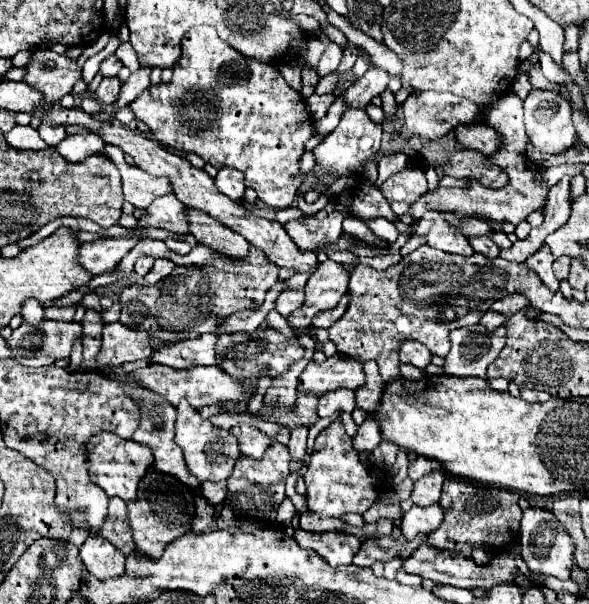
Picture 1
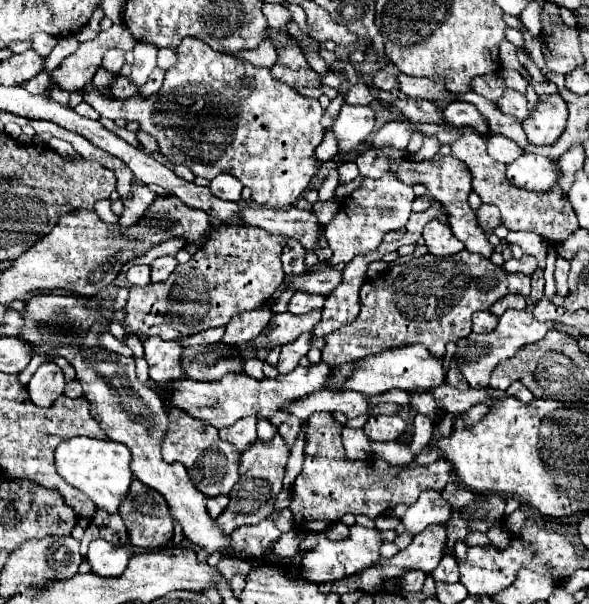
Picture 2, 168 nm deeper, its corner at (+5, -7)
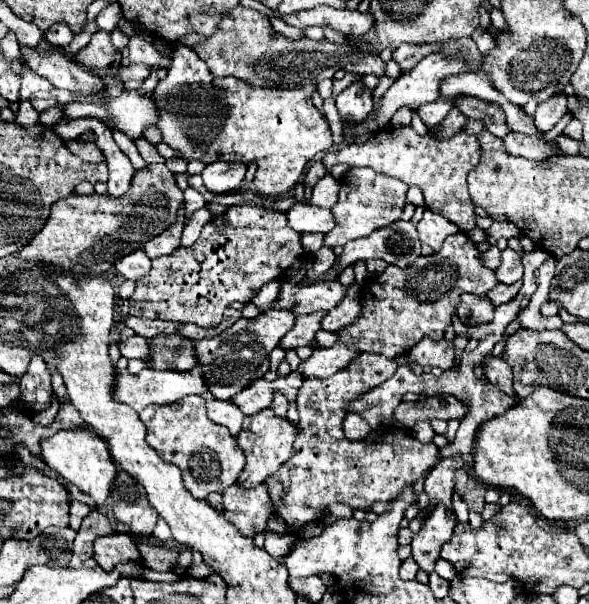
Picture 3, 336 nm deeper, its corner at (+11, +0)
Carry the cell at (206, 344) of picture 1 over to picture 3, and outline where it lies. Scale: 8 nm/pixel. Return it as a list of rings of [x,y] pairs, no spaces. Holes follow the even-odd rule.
[[[134,335],[126,341],[120,341],[120,353],[126,357],[126,359],[142,359],[142,361],[150,361],[150,339],[142,337],[142,335]]]

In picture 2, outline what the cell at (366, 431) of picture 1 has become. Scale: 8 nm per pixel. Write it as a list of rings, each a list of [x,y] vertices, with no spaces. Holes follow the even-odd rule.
[[[370,416],[368,424],[364,428],[366,436],[374,442],[386,442],[396,440],[406,430],[406,422],[400,416]]]

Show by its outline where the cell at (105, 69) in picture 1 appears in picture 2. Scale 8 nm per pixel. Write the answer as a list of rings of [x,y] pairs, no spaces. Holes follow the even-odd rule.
[[[108,50],[106,56],[104,56],[104,68],[106,70],[112,70],[112,72],[120,72],[120,68],[126,64],[124,60],[124,50]]]

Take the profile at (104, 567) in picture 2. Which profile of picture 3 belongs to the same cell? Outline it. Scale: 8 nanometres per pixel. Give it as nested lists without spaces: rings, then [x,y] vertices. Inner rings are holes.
[[[112,533],[98,537],[94,541],[94,559],[100,567],[110,571],[116,563],[126,563],[128,559],[140,559],[140,553],[130,535]]]

